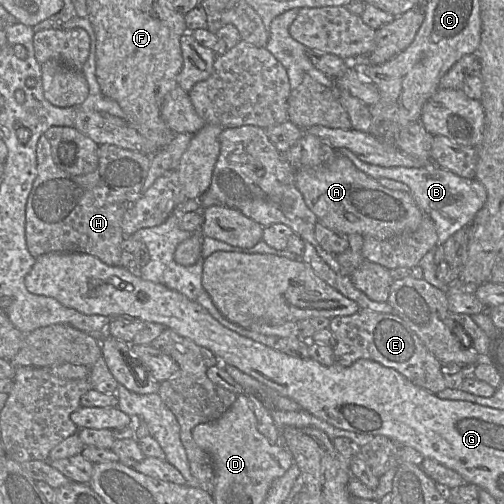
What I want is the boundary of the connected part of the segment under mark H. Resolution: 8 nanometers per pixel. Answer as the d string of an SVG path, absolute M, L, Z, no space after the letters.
M42 135L37 144L37 177L26 206L26 245L34 258L47 253L86 253L99 258L107 265L118 265L120 243L125 239L122 221L126 210L144 194L151 159L139 152L115 145L97 147L98 167L86 175L71 175L54 163L48 139Z

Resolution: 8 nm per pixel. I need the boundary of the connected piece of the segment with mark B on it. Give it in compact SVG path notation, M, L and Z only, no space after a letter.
M345 148L339 149L338 153L341 153L344 157L348 158L358 170L373 179L389 178L402 182L408 186L409 193L414 201L424 214L428 215L433 220L437 233L436 245L423 256L419 261L418 266L423 270L424 280L434 287L446 291L449 286L445 285L436 277L437 267L434 261L436 250L454 233L467 227L475 214L483 207L487 199L487 192L484 186L475 178L468 179L458 176L450 171L435 166L432 162L430 162L430 165L421 168L400 166L382 167L361 161L355 154Z

